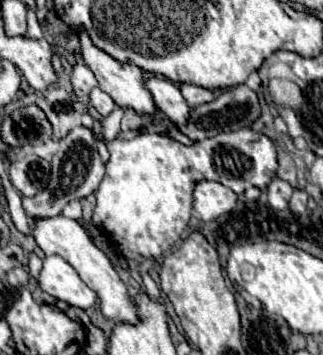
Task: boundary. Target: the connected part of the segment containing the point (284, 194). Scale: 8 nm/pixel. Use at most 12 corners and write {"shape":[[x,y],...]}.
{"shape":[[282,179],[266,187],[272,209],[286,209],[292,187]]}

